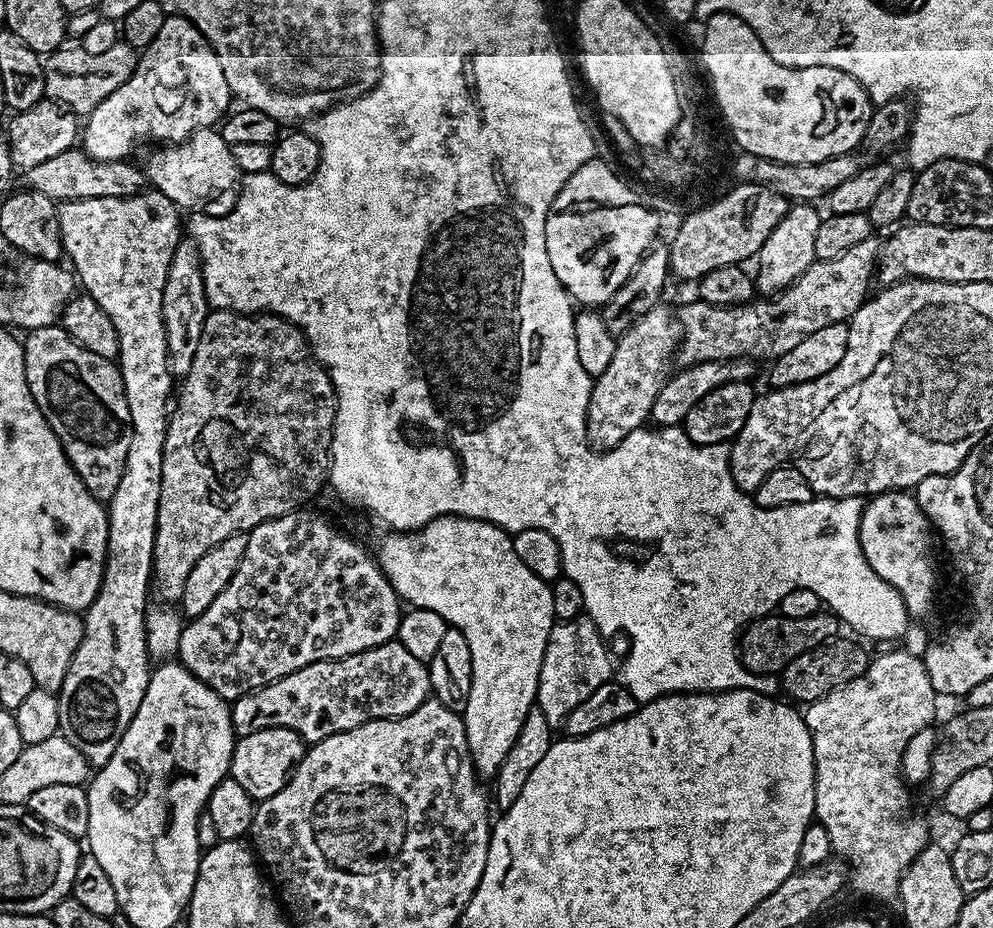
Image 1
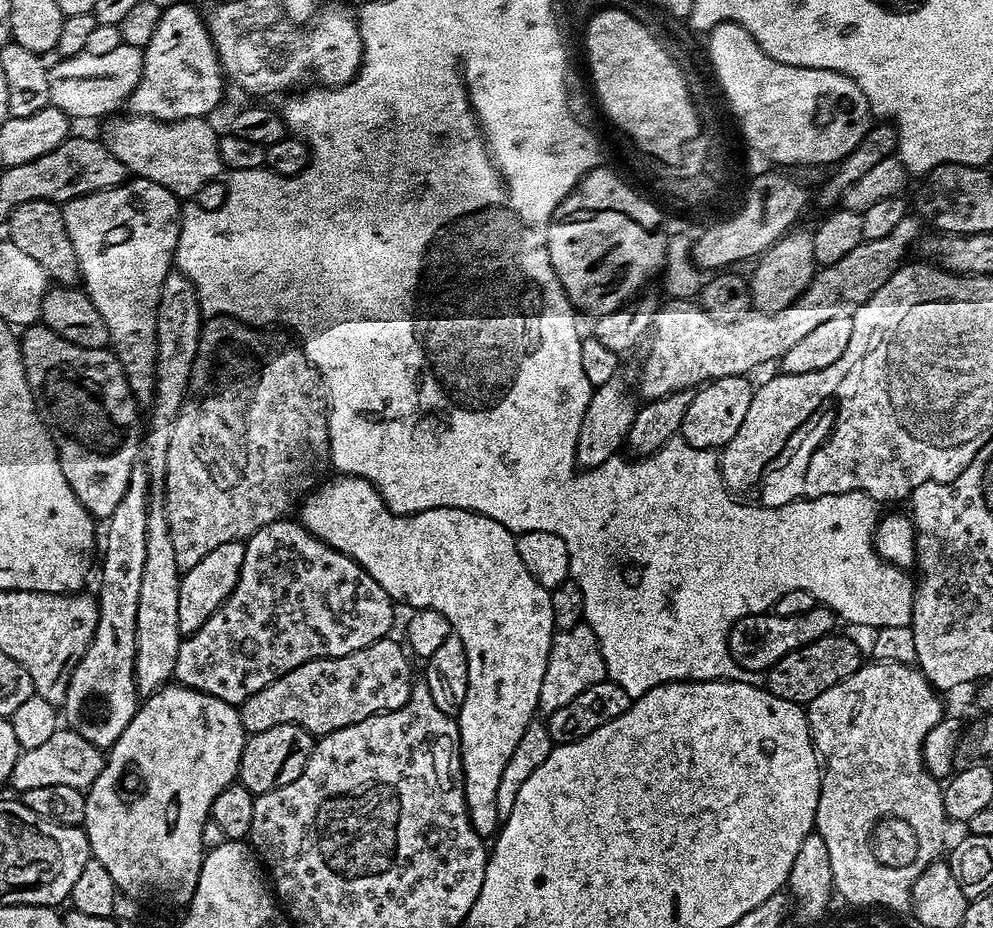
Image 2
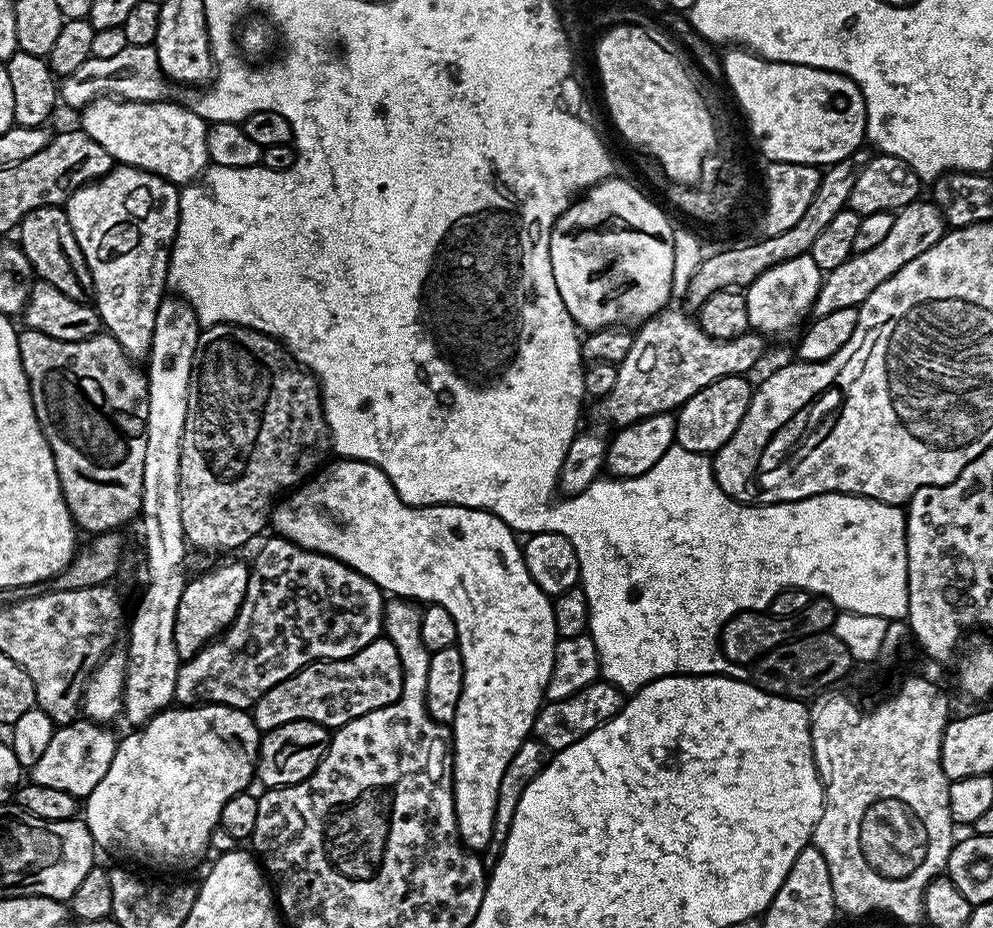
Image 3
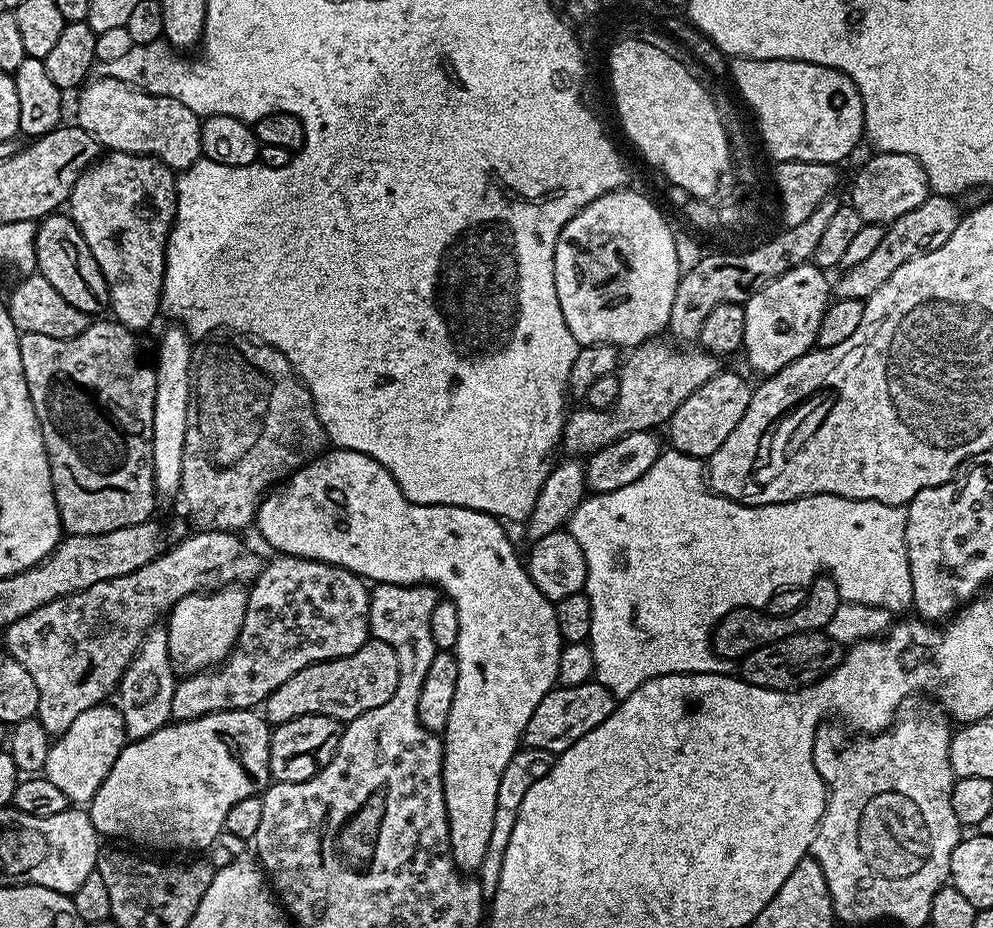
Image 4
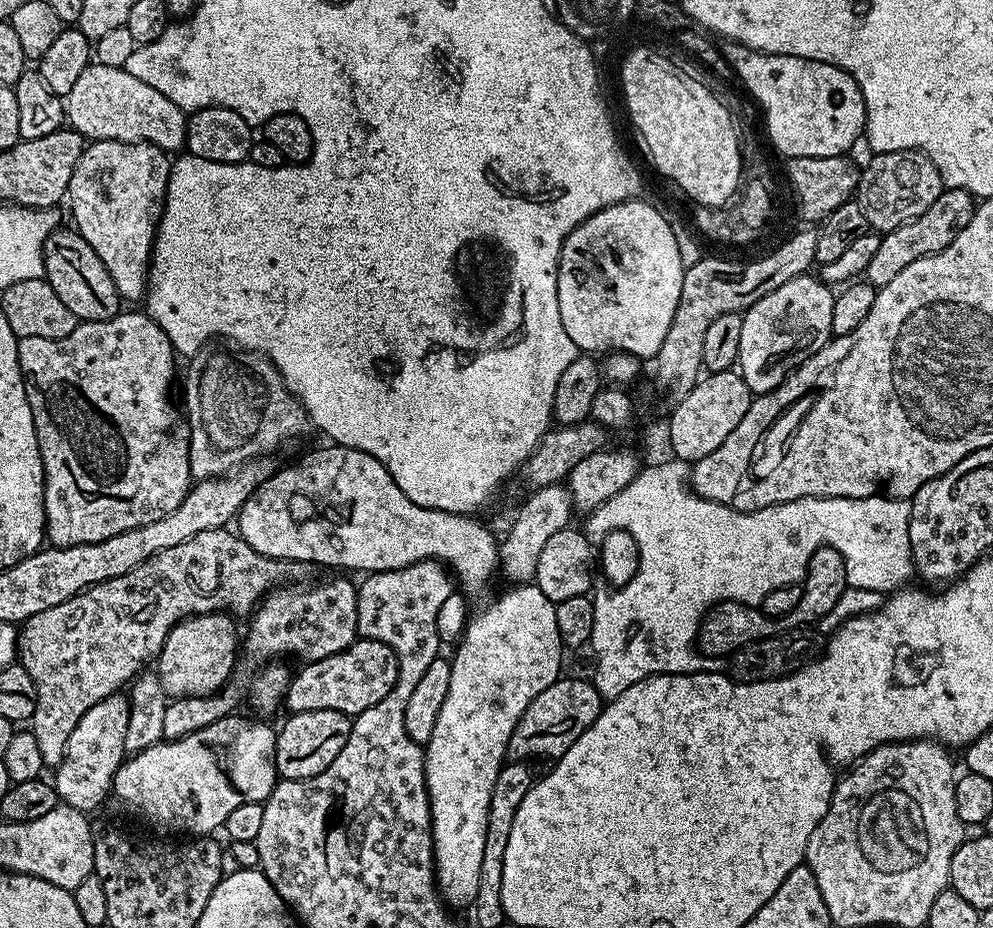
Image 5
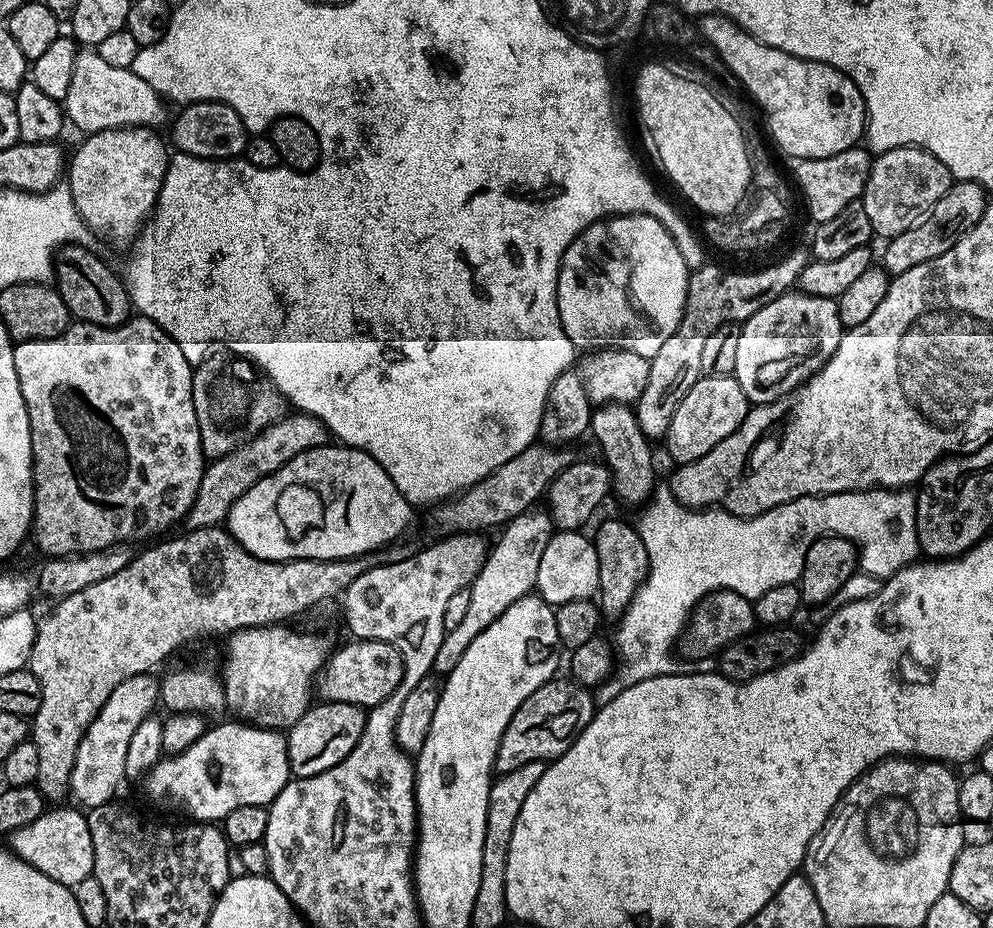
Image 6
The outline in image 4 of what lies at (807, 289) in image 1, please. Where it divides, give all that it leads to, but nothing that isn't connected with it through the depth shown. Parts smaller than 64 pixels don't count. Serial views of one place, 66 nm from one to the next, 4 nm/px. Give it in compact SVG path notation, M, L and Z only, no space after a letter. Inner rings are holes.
M929 194L922 206L910 210L910 214L902 214L902 218L887 225L882 243L866 257L866 262L858 262L858 266L844 268L839 273L840 281L834 284L835 295L841 300L865 301L886 282L886 278L890 278L890 274L894 274L894 270L898 270L898 266L910 262L910 258L918 258L930 250L941 248L950 234L954 234L962 215L962 209L955 203L957 201L951 196ZM651 340L631 349L621 363L619 390L616 404L611 409L602 410L581 406L567 415L564 423L562 446L574 456L589 456L604 449L632 432L647 432L665 425L672 419L674 410L686 398L700 389L721 371L719 357L712 356L701 348L678 350L662 340Z

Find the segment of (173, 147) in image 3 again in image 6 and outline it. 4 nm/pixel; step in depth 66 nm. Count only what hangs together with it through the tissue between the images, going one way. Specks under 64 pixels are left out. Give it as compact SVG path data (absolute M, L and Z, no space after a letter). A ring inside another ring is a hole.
M80 50L76 53L74 62L74 82L70 82L70 94L62 101L64 115L76 128L81 128L81 133L91 134L102 130L114 130L115 128L151 128L160 126L164 120L164 104L158 93L152 89L150 82L142 82L138 74L134 74L131 68L122 66L109 66L94 50Z

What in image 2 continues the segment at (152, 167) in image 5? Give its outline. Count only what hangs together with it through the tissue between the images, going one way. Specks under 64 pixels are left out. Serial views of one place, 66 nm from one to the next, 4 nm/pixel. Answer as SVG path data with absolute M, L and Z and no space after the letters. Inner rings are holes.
M129 178L116 188L91 192L63 205L66 234L74 242L74 254L78 254L78 266L83 291L94 302L98 314L110 330L110 348L128 379L130 390L137 401L148 402L156 391L156 315L162 294L162 282L173 271L176 247L180 241L181 197L175 196L158 182Z

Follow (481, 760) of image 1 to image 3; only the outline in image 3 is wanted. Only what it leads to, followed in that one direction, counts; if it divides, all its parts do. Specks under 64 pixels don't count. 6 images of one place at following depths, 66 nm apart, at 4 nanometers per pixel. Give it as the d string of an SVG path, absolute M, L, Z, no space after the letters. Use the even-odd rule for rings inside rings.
M343 458L333 459L327 466L321 467L315 473L314 478L305 480L291 495L281 499L273 507L270 524L279 535L285 536L290 542L294 542L306 550L314 550L335 560L341 560L346 566L358 570L358 574L370 578L370 582L378 585L380 591L389 597L411 598L424 606L437 604L450 610L450 618L454 618L454 626L456 627L456 644L462 654L462 666L464 667L462 698L458 698L458 714L454 714L450 725L454 810L456 811L456 821L460 827L460 839L464 841L464 847L477 854L483 853L492 841L494 834L494 810L498 806L498 786L502 783L502 774L506 774L506 766L510 766L510 758L514 758L518 746L522 746L525 740L533 735L532 727L536 721L536 716L545 703L548 683L550 682L550 670L554 670L554 650L558 639L554 626L552 600L538 586L538 582L534 582L534 578L530 578L530 574L526 570L522 544L517 533L508 528L506 522L502 522L502 518L498 518L494 513L481 508L467 508L457 504L431 504L416 508L412 504L402 502L402 498L398 498L398 494L390 482L390 478L386 478L382 469L365 460L346 460Z

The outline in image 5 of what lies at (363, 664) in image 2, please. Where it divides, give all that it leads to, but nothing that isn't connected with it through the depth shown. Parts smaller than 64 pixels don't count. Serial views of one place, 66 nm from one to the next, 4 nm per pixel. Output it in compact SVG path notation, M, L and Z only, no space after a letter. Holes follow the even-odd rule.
M357 638L346 650L330 654L321 660L305 663L300 673L293 675L288 684L286 708L293 712L317 712L338 710L355 717L370 706L378 706L394 686L400 663L396 661L396 649L377 640Z

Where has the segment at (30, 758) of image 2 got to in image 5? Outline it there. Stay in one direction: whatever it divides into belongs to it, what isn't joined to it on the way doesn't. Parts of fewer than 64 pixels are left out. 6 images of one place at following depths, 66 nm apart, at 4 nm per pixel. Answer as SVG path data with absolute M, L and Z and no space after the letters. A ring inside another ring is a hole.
M117 694L98 702L98 706L90 706L86 714L74 726L74 734L66 742L66 750L60 765L54 769L54 787L57 797L85 814L99 806L112 791L112 779L126 759L124 739L126 738L126 722L130 711L130 700L127 695Z

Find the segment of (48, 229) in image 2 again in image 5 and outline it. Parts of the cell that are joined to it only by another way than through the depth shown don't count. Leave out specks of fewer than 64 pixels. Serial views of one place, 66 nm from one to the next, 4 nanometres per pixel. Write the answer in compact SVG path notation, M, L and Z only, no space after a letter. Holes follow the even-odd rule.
M57 226L44 243L44 275L43 279L62 298L62 302L76 315L77 321L109 320L122 310L122 301L114 286L114 278L110 278L110 270L102 266L102 258L94 254L94 246L82 238L75 227Z

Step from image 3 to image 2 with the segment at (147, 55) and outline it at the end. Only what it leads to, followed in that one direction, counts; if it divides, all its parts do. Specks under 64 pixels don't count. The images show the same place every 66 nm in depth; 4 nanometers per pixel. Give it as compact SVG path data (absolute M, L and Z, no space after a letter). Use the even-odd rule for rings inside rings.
M120 44L118 50L106 54L82 51L77 56L57 59L49 67L51 107L60 108L73 121L92 120L115 110L127 101L144 76L144 53L134 46Z

